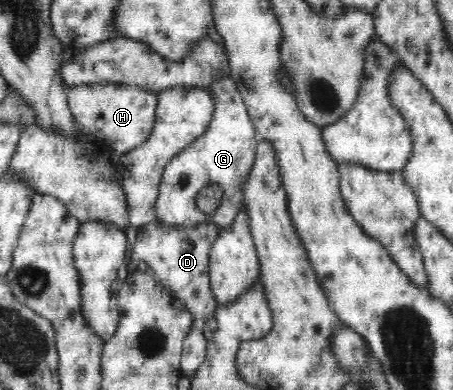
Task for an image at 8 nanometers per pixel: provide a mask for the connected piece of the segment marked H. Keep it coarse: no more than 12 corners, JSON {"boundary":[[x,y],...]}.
{"boundary":[[64,86],[76,122],[120,159],[151,135],[158,94]]}

